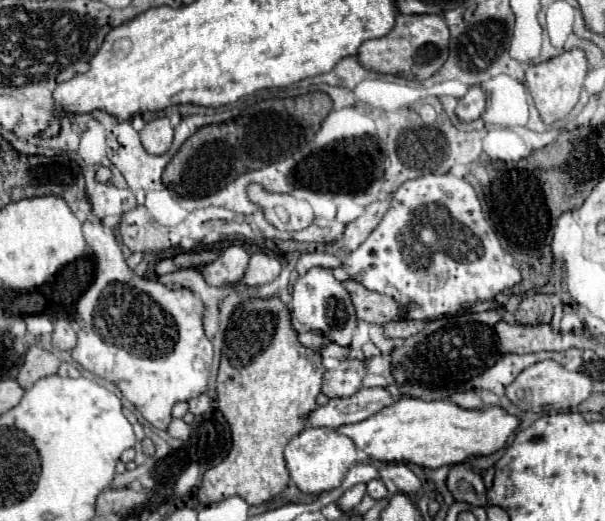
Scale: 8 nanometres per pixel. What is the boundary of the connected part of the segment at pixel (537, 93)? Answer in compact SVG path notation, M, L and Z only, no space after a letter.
M571 49L571 51L565 51L545 63L529 65L529 69L525 71L525 85L529 87L531 97L535 101L535 107L539 109L541 119L547 125L567 117L569 111L577 105L587 69L589 69L589 65L587 65L587 57L585 57L583 49Z

